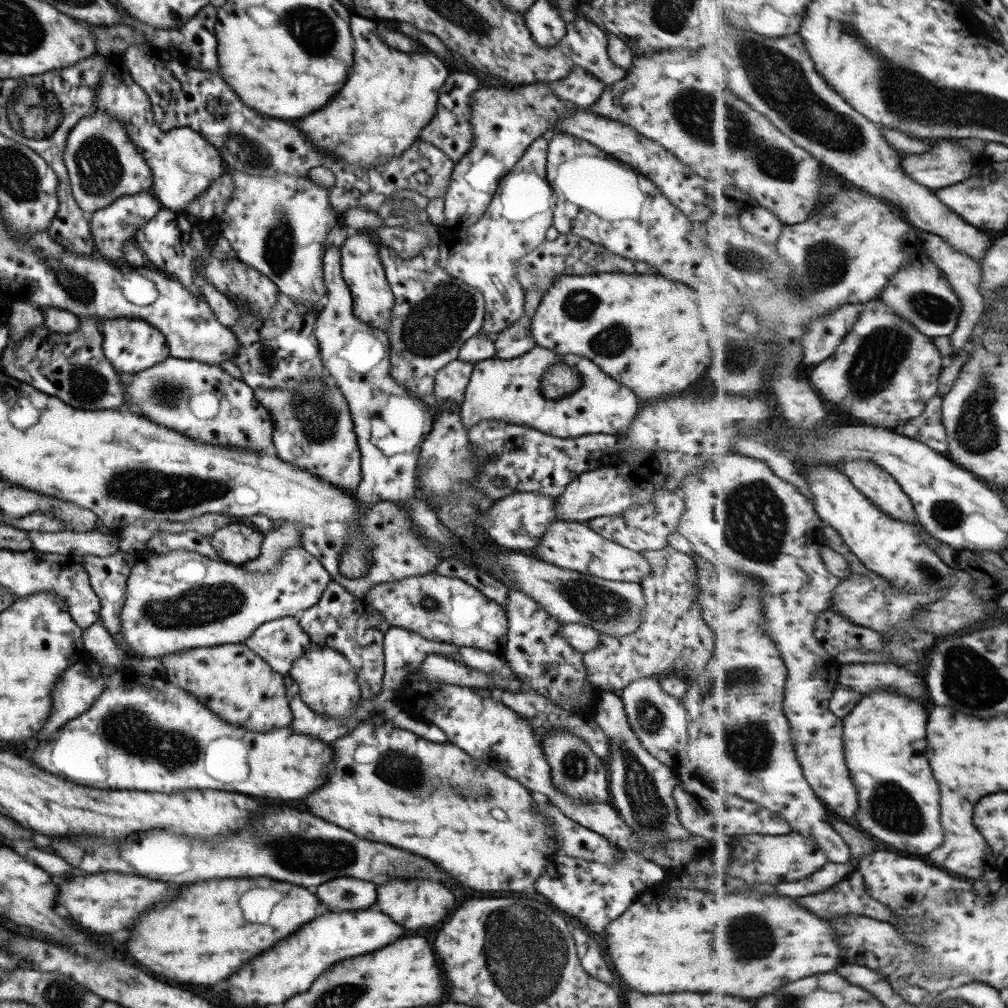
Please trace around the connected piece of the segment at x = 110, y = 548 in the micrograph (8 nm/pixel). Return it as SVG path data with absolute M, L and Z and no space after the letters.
M99 529L89 532L59 532L26 531L31 541L32 549L43 553L66 555L80 558L82 555L106 557L119 552L118 537L113 534L103 534Z

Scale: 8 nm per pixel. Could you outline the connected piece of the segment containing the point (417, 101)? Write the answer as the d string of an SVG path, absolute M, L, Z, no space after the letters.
M355 14L350 15L348 27L353 37L353 64L347 72L347 80L341 90L313 114L293 120L293 126L307 136L318 150L346 162L351 166L378 166L392 156L399 156L416 140L420 130L435 114L438 90L451 72L447 63L435 54L404 53L388 47L376 33L377 21Z

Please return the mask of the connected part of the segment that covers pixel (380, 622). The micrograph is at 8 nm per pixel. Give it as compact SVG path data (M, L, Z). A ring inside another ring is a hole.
M329 581L320 599L303 610L298 623L310 638L310 644L332 648L349 661L360 688L360 698L376 698L384 673L382 638L390 627L381 613L371 609L362 598L356 598L336 582Z

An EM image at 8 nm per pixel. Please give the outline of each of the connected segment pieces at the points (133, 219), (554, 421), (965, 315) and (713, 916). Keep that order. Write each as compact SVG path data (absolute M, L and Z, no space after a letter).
M141 191L131 196L116 198L110 205L104 206L92 213L89 220L89 230L92 243L104 260L118 267L127 268L122 248L124 242L134 238L136 230L146 222L149 222L155 213L161 208L159 201L148 191Z
M535 346L525 354L511 359L492 357L472 364L458 415L465 429L469 429L480 420L498 420L565 439L583 437L588 433L623 433L638 409L639 402L631 390L615 382L615 379L607 377L599 367L593 365L593 362L577 354L557 355L552 350Z
M923 231L920 234L921 249L924 255L938 264L940 270L946 274L949 279L950 285L953 287L957 297L961 299L963 305L963 312L955 330L951 334L951 344L953 345L952 356L959 354L965 350L965 347L971 343L974 334L977 333L977 327L980 325L986 310L986 300L983 297L983 290L981 288L981 281L983 280L983 260L974 260L968 254L957 252L944 238L939 238L935 233Z
M752 886L729 894L701 891L697 888L659 887L655 889L649 904L640 904L635 900L621 915L608 922L604 931L607 954L613 962L615 972L631 990L643 994L727 992L741 998L761 998L761 992L771 994L777 990L777 986L785 986L789 982L819 972L831 972L843 962L839 944L833 938L835 934L831 934L831 926L825 920L799 906L795 897L779 894L765 896Z

